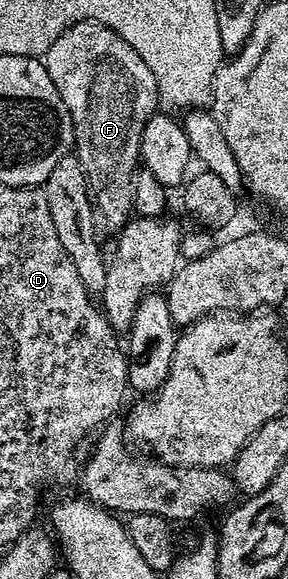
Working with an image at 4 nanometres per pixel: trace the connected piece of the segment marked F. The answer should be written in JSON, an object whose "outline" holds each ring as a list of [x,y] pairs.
{"outline":[[[79,22],[68,26],[66,32],[50,44],[42,61],[46,72],[50,72],[50,80],[54,80],[54,88],[58,88],[58,96],[62,96],[62,104],[66,104],[70,112],[76,137],[74,158],[80,164],[80,173],[86,179],[89,191],[94,195],[94,209],[103,221],[105,218],[113,226],[113,231],[119,232],[134,214],[134,179],[142,166],[140,145],[144,125],[160,106],[160,89],[156,87],[154,72],[146,68],[146,60],[142,60],[142,56],[138,56],[138,52],[134,52],[134,48],[130,48],[118,32],[97,22]]]}

